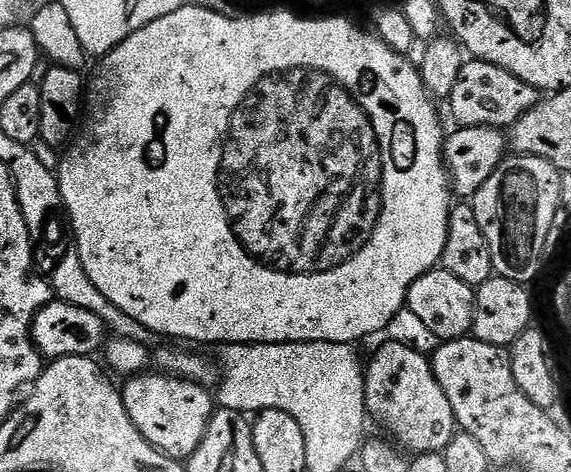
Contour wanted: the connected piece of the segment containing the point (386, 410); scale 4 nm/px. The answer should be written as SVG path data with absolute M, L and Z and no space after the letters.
M385 340L373 354L373 359L368 359L365 366L365 409L368 417L385 425L385 430L390 439L398 447L406 451L413 450L414 455L440 454L451 444L451 440L459 433L455 420L455 412L451 412L451 403L443 388L439 388L439 380L433 375L432 361L426 355L415 352L415 348L406 348L404 344L395 344Z

